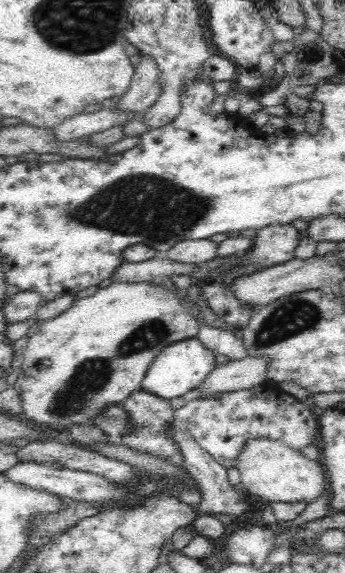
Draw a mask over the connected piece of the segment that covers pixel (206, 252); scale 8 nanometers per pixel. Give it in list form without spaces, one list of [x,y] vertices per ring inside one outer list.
[[[211,239],[183,240],[167,250],[163,256],[174,262],[200,264],[216,257],[218,246],[219,244]]]

